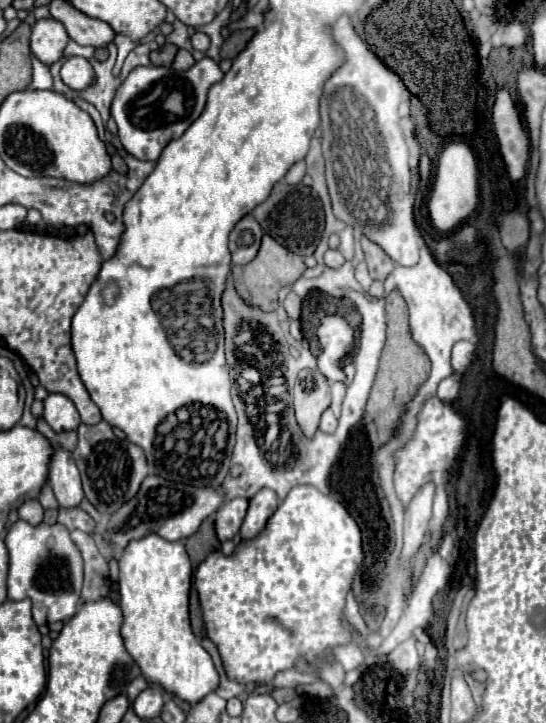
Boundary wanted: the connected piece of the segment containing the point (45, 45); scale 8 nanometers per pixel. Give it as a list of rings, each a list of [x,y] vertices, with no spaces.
[[[37,20],[31,32],[31,52],[43,64],[51,66],[63,58],[63,50],[69,42],[65,26],[57,20]]]

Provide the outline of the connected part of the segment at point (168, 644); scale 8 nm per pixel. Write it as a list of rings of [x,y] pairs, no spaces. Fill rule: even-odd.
[[[159,534],[131,540],[119,558],[119,606],[123,610],[121,636],[127,652],[141,666],[143,676],[167,692],[197,704],[219,684],[211,656],[189,624],[191,562],[183,542],[167,542]]]

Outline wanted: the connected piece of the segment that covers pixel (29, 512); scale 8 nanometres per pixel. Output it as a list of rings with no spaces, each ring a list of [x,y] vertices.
[[[39,500],[23,502],[23,506],[19,508],[19,518],[27,520],[29,524],[39,524],[43,520],[43,506],[39,504]]]

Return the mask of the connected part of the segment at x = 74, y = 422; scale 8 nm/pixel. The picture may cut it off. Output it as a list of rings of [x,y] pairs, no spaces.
[[[49,394],[45,398],[43,418],[57,434],[67,432],[67,430],[77,430],[77,426],[81,424],[75,404],[71,404],[71,400],[63,394]]]

